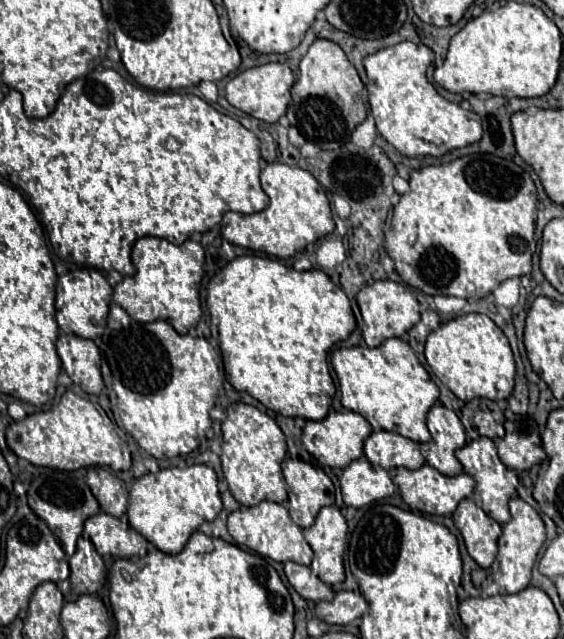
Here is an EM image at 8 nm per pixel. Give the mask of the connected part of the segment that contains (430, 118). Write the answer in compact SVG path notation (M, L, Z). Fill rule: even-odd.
M412 41L386 47L364 59L368 75L368 103L376 121L376 129L406 157L440 157L452 149L472 145L482 137L478 115L474 111L464 111L460 105L438 95L434 85L428 81L426 69L432 61L432 49Z

